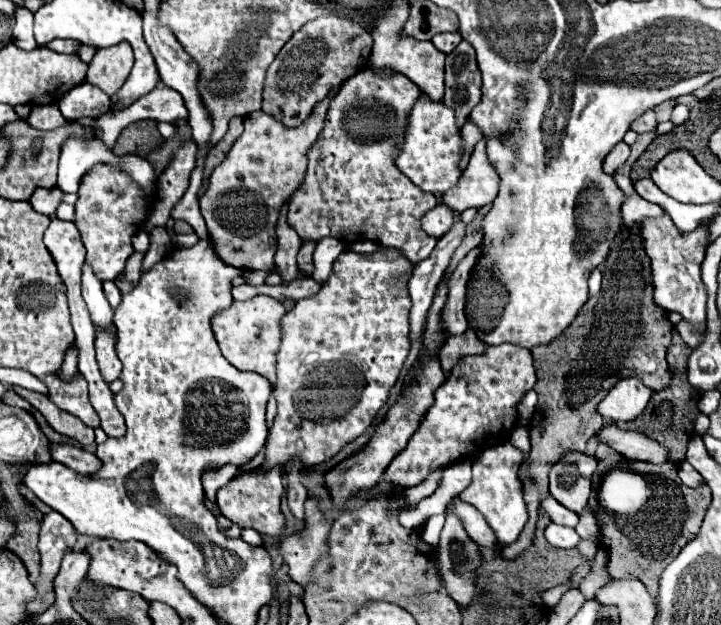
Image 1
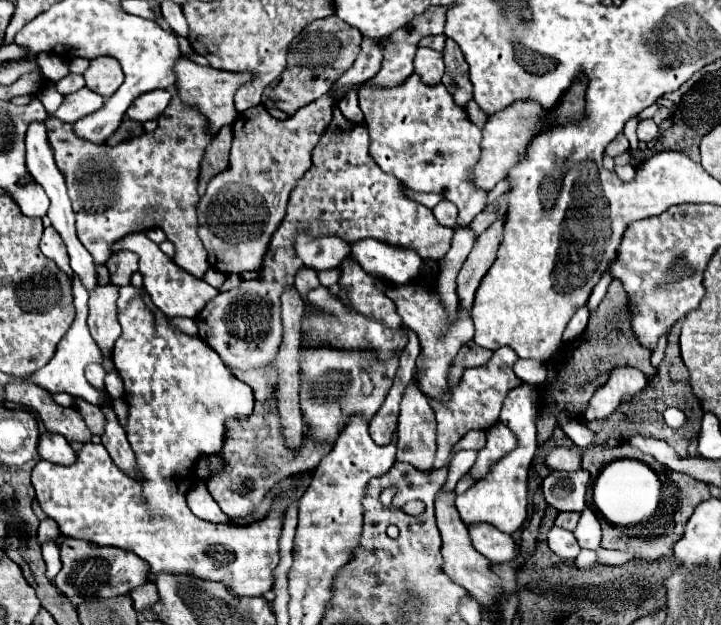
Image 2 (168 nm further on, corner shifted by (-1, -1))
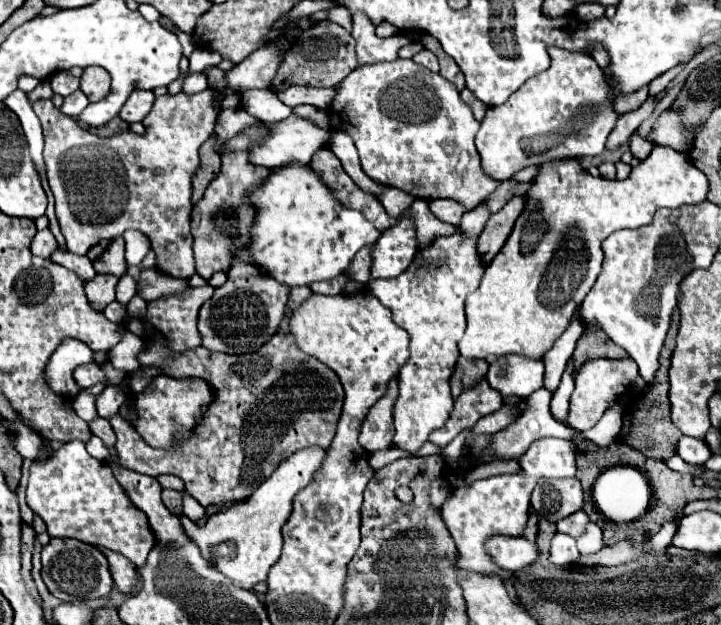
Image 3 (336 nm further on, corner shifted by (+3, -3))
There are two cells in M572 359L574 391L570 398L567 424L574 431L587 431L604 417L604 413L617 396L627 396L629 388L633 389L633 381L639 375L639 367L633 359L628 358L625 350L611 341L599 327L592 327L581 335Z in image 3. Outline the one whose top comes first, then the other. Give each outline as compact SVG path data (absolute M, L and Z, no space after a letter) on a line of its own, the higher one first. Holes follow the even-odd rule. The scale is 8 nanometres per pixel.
M592 327L589 331L585 331L584 335L581 335L581 338L576 343L576 348L572 355L574 363L572 376L576 376L578 370L587 363L587 360L599 358L625 359L628 358L628 354L614 341L611 341L603 329Z
M631 358L587 360L574 377L574 391L570 398L567 424L574 431L593 428L604 417L604 413L617 396L627 396L629 388L633 389L633 381L637 375L639 367Z

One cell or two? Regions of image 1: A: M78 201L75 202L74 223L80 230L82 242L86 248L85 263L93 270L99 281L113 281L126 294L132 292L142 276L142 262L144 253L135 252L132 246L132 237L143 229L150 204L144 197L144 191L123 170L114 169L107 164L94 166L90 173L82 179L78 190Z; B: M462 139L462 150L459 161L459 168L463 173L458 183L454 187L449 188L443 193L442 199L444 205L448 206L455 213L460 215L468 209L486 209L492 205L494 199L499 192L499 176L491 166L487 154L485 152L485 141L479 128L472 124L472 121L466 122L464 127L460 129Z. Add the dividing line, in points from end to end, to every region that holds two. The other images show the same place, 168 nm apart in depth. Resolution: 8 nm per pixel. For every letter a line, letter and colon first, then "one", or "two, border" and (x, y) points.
A: two, border (134, 251), (127, 258), (122, 272), (112, 280)
B: two, border (482, 139), (473, 148), (468, 163), (462, 170)

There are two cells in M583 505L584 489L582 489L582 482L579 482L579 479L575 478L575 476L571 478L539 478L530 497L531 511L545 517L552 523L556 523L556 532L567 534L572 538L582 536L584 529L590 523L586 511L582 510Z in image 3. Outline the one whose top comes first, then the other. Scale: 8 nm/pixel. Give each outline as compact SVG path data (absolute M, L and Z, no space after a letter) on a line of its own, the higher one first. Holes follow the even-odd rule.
M539 478L530 497L531 511L556 523L582 510L582 482L571 478Z
M584 510L572 513L571 516L557 521L556 532L564 533L572 538L582 536L584 529L590 523L590 519Z

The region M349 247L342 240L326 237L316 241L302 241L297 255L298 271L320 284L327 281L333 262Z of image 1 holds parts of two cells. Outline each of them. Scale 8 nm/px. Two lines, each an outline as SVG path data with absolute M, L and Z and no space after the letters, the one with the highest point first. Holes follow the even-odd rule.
M326 237L318 240L313 254L313 264L315 268L310 277L313 278L315 282L324 284L329 278L333 262L348 248L345 242L337 238Z
M302 241L302 246L297 255L298 271L305 275L312 275L315 268L313 264L313 254L316 248L316 241Z

